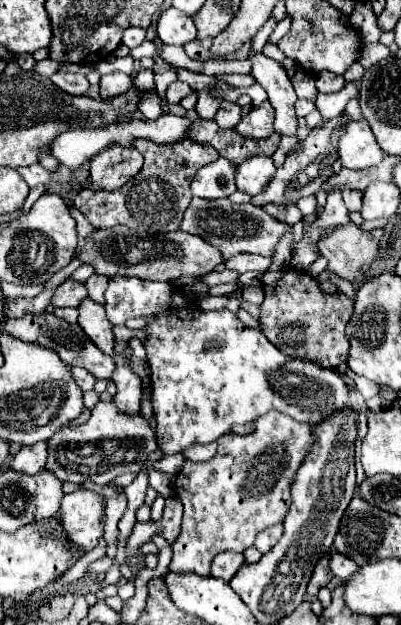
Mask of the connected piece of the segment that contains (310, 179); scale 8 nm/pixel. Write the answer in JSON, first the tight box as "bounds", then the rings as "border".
{"bounds":[252,114,346,206],"border":[[[338,114],[336,118],[320,124],[318,128],[310,130],[306,140],[302,140],[302,150],[290,152],[284,166],[278,168],[274,180],[268,184],[268,188],[254,196],[252,202],[256,206],[266,206],[270,202],[278,202],[278,204],[296,204],[298,198],[306,196],[306,194],[314,194],[320,190],[320,186],[334,174],[332,162],[338,160],[338,140],[342,138],[342,132],[346,130],[346,126],[342,126],[342,114]]]}

